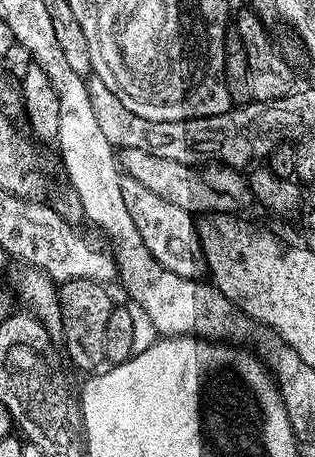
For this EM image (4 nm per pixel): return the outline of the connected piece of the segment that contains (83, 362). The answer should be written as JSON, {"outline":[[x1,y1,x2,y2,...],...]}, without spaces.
{"outline":[[95,279,64,281,57,284,57,288,62,318,60,343,64,348,65,358,71,364,74,362,80,370,86,371,85,373,97,372,106,363,104,340,106,340,108,313,112,313,116,305,115,300,110,300,107,288,97,283]]}

